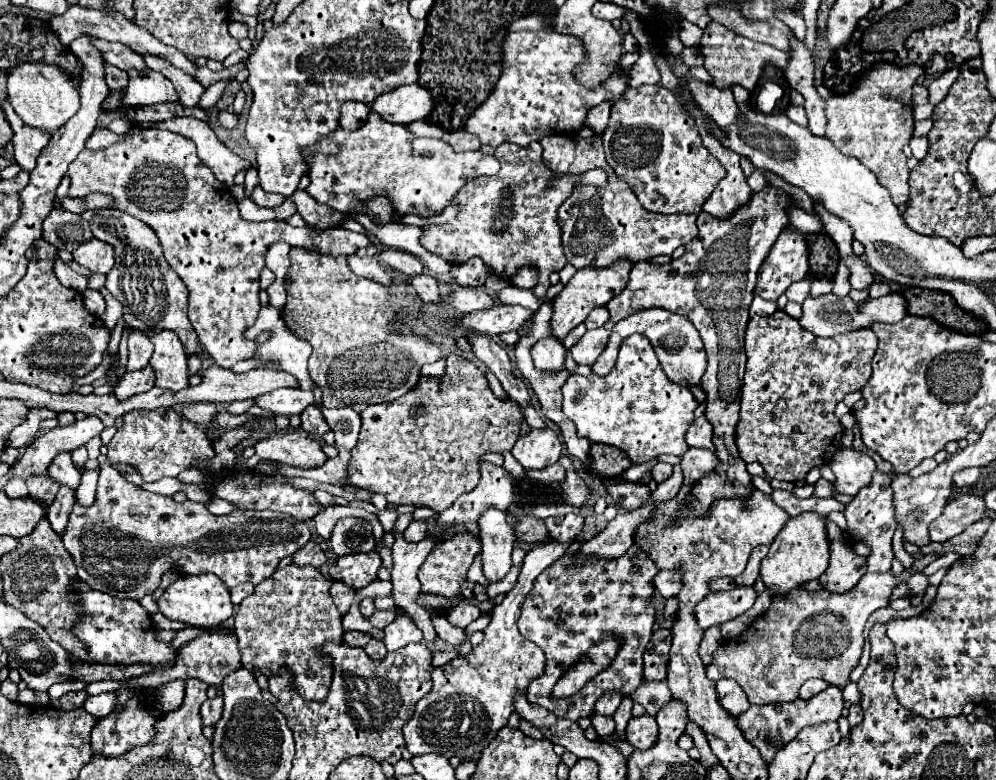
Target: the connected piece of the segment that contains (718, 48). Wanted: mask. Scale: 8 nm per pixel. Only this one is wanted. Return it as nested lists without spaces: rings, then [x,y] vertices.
[[[710,22],[704,30],[704,36],[700,40],[700,54],[704,56],[704,68],[712,76],[712,86],[718,88],[732,88],[732,86],[742,86],[748,92],[752,92],[760,80],[760,74],[764,66],[772,64],[776,68],[786,68],[790,62],[790,56],[778,48],[772,48],[768,44],[760,44],[754,40],[748,40],[744,36],[738,36],[732,30],[726,30],[722,24]]]

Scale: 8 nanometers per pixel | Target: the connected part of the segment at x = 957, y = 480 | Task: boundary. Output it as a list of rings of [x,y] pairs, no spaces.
[[[964,468],[964,470],[958,470],[954,474],[954,486],[958,488],[964,488],[964,486],[972,486],[980,476],[980,468]]]

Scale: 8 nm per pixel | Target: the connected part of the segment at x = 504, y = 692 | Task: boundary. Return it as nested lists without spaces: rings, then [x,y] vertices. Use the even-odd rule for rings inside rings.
[[[566,514],[558,518],[550,516],[544,522],[552,540],[534,546],[526,554],[514,588],[492,610],[492,620],[484,630],[484,640],[468,656],[458,656],[452,662],[434,668],[432,690],[418,700],[412,718],[404,726],[406,748],[412,756],[436,752],[446,758],[452,756],[458,756],[462,760],[476,758],[488,746],[492,736],[496,736],[496,732],[502,726],[506,726],[508,716],[514,712],[512,706],[514,692],[526,690],[528,682],[534,676],[542,674],[546,662],[544,652],[518,632],[516,622],[520,618],[524,598],[532,590],[536,576],[564,554],[568,544],[580,534],[584,516],[582,514]]]

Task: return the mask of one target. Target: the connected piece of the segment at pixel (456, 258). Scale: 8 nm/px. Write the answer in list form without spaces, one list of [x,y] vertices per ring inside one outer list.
[[[532,142],[526,148],[516,144],[500,144],[496,158],[502,164],[494,176],[478,176],[468,180],[456,194],[460,206],[454,222],[424,226],[422,246],[428,252],[444,258],[446,262],[464,264],[470,258],[482,258],[490,274],[512,280],[524,266],[532,266],[538,274],[538,284],[532,288],[536,298],[544,298],[550,288],[550,272],[566,266],[562,250],[562,230],[558,222],[558,208],[570,198],[576,186],[608,184],[608,174],[602,168],[588,170],[584,174],[556,174],[542,162],[542,146]]]

